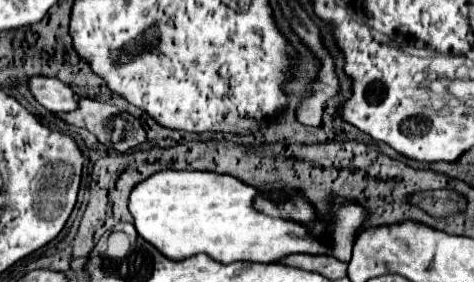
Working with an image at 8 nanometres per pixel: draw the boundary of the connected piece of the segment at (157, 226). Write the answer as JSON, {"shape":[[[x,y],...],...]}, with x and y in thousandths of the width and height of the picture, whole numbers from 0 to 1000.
{"shape":[[[350,596],[278,667],[270,745],[283,773],[287,823],[359,922],[388,922],[418,894],[430,894],[473,936],[498,922],[565,936],[616,894],[700,901],[722,929],[738,922],[747,830],[772,773],[772,752],[755,723],[705,702],[709,794],[692,766],[684,766],[684,780],[692,780],[700,872],[684,872],[679,858],[667,858],[641,801],[540,752],[532,738],[532,702],[540,688],[540,667],[519,660],[515,645],[481,617]]]}

